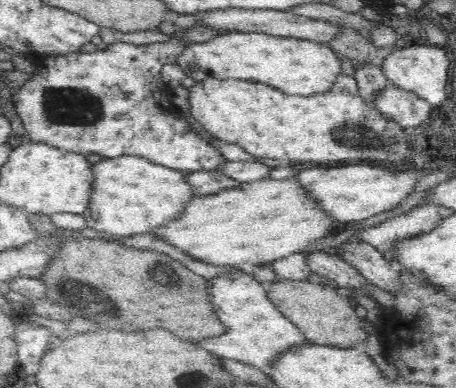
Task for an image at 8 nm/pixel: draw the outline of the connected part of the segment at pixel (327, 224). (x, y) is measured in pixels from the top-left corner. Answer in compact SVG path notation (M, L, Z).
M289 177L240 183L213 195L197 195L179 221L158 233L207 263L250 268L305 251L309 245L335 236L339 226L339 219L328 213L309 186Z

